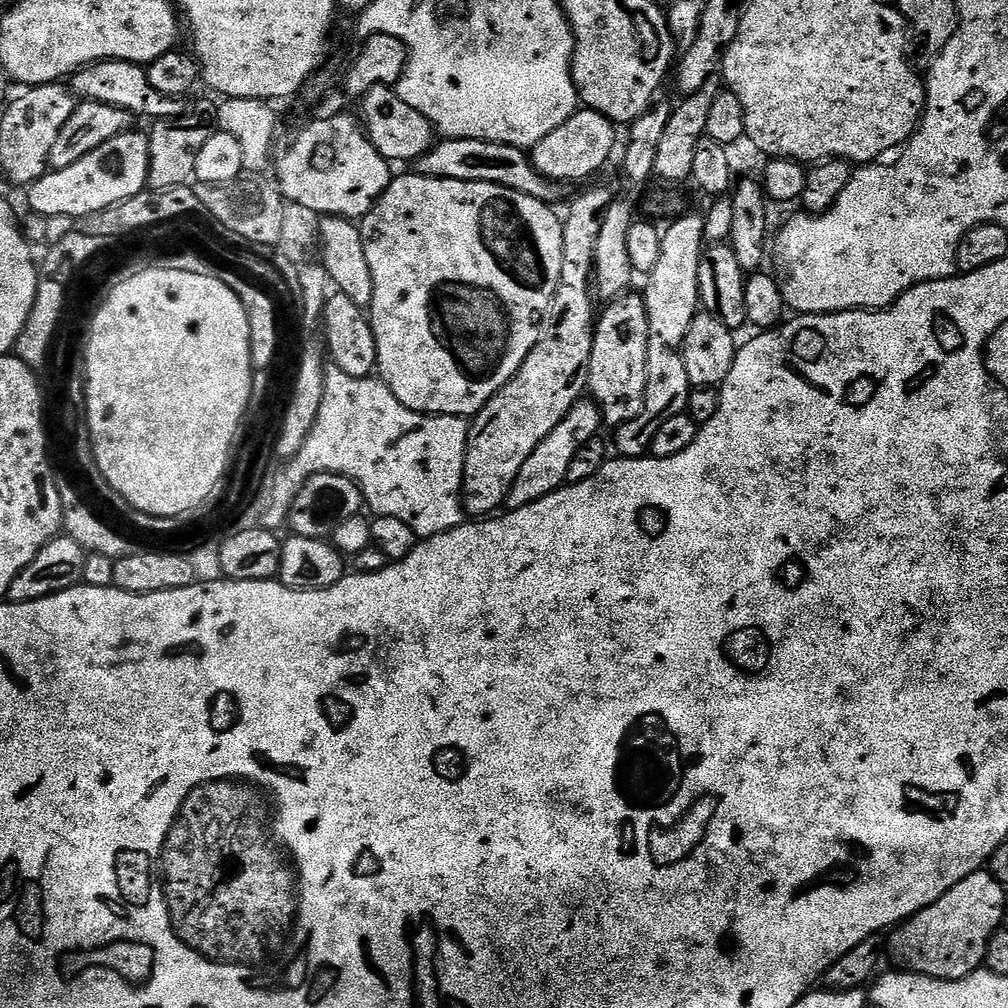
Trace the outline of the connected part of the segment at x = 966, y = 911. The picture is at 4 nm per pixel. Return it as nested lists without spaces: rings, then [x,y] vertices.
[[[981,870],[962,878],[958,886],[946,890],[938,902],[934,902],[929,908],[923,908],[921,912],[911,916],[899,925],[890,936],[890,956],[897,960],[901,969],[909,972],[917,972],[919,976],[929,976],[939,980],[961,980],[971,972],[981,971],[986,954],[986,946],[990,938],[1005,923],[1004,920],[1004,892],[1005,885],[997,882],[992,873]]]

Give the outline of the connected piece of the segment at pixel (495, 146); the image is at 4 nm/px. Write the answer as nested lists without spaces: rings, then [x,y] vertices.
[[[441,139],[433,143],[432,148],[415,161],[415,171],[421,176],[437,176],[443,180],[461,180],[462,182],[486,182],[497,184],[510,190],[518,190],[518,194],[526,194],[530,198],[538,198],[545,202],[553,202],[560,196],[561,185],[554,180],[547,180],[532,164],[532,157],[523,148],[515,148],[509,144],[499,144],[489,140]]]

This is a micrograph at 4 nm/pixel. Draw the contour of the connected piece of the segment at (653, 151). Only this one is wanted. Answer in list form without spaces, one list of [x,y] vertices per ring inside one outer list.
[[[664,100],[655,101],[651,108],[629,125],[628,144],[622,160],[620,172],[619,198],[614,198],[607,208],[606,218],[603,219],[602,231],[598,236],[596,247],[596,267],[594,269],[594,292],[604,302],[611,302],[625,295],[634,279],[632,263],[630,262],[630,250],[628,249],[628,234],[630,226],[636,221],[636,204],[641,200],[650,178],[653,179],[659,143],[665,134],[666,124],[669,122],[673,110],[673,103]]]

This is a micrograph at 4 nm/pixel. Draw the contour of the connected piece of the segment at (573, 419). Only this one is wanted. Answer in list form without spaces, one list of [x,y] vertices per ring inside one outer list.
[[[591,398],[577,400],[570,414],[566,414],[566,418],[562,418],[562,422],[558,422],[558,426],[554,426],[554,430],[550,430],[550,434],[546,434],[542,442],[538,442],[534,454],[530,454],[530,458],[522,462],[522,470],[518,470],[518,478],[514,478],[514,486],[508,495],[507,507],[513,509],[530,506],[546,498],[546,494],[565,487],[574,454],[578,454],[578,450],[582,450],[586,442],[597,439],[599,432],[596,431],[599,428],[602,428],[602,417],[600,407],[596,405],[595,400]]]

